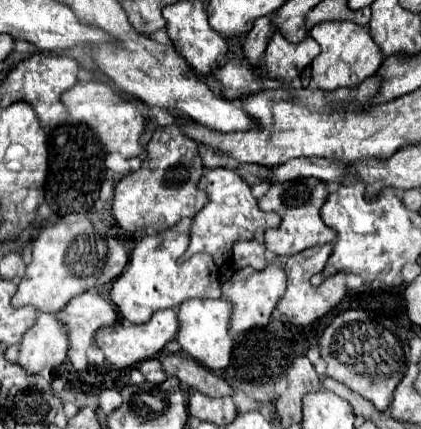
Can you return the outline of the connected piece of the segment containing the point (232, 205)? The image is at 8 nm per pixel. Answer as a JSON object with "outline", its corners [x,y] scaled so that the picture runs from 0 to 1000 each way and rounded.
{"outline":[[[492,394],[473,417],[468,436],[492,450],[492,478],[458,506],[454,520],[454,566],[439,599],[463,590],[492,590],[506,599],[511,618],[525,627],[549,608],[549,580],[558,562],[591,562],[606,543],[663,529],[663,501],[625,497],[610,483],[610,464],[596,455],[596,436],[549,394]]]}

